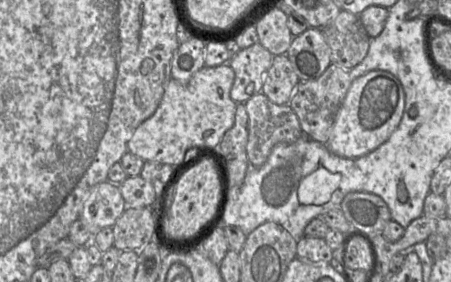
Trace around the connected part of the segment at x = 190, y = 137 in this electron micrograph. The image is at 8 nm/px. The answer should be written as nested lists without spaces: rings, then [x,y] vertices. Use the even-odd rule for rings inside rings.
[[[229,63],[215,67],[204,66],[197,71],[186,83],[171,79],[166,87],[160,105],[155,113],[142,122],[128,142],[128,152],[141,157],[143,160],[156,161],[161,164],[181,164],[190,155],[202,149],[217,149],[224,134],[235,122],[236,103],[230,96],[235,79],[235,72]]]

